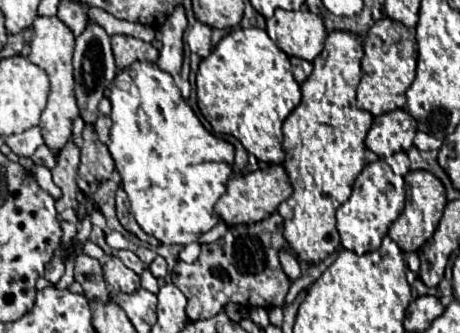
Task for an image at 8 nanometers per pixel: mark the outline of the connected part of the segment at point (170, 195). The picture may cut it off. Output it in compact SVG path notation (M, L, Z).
M134 61L132 65L120 69L110 85L108 99L112 103L108 149L122 175L122 187L138 225L144 233L154 235L164 245L188 245L198 241L202 233L210 231L218 223L214 205L226 191L226 181L234 163L234 147L204 129L196 113L180 95L180 89L174 85L172 75L162 71L156 63Z

